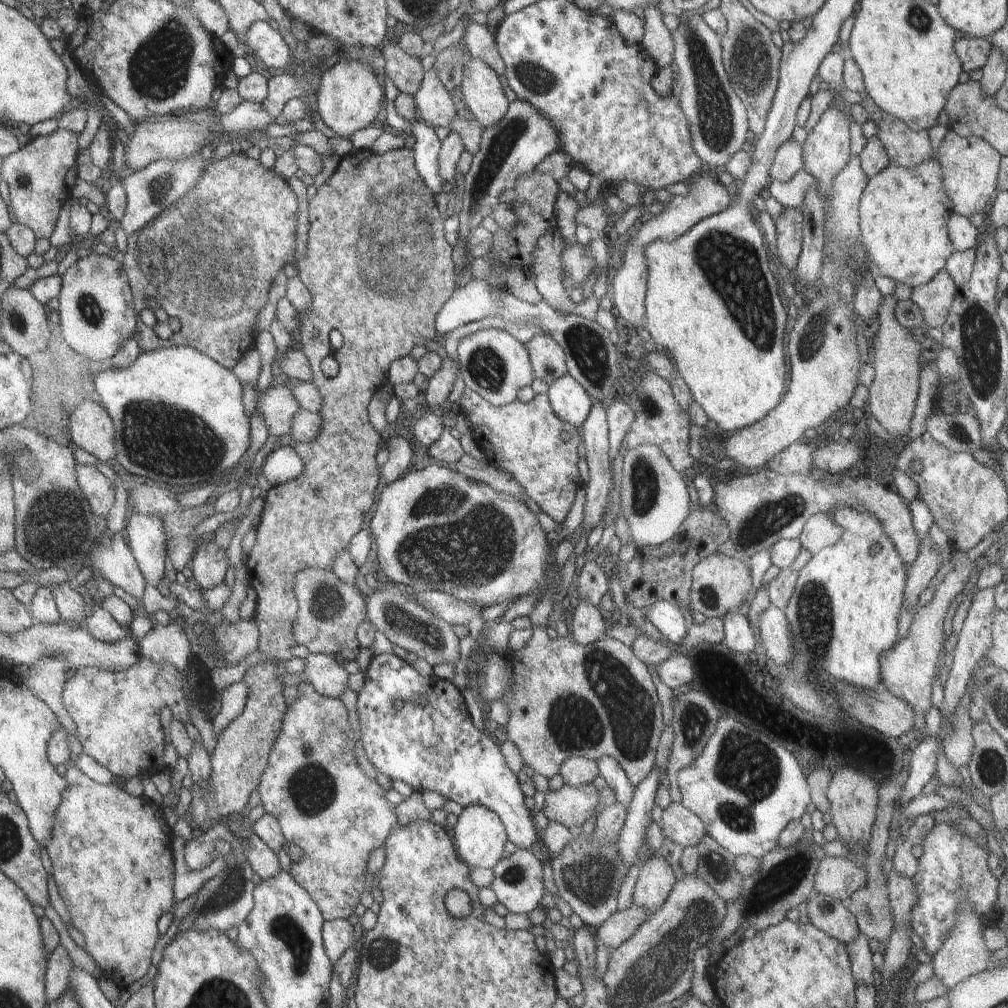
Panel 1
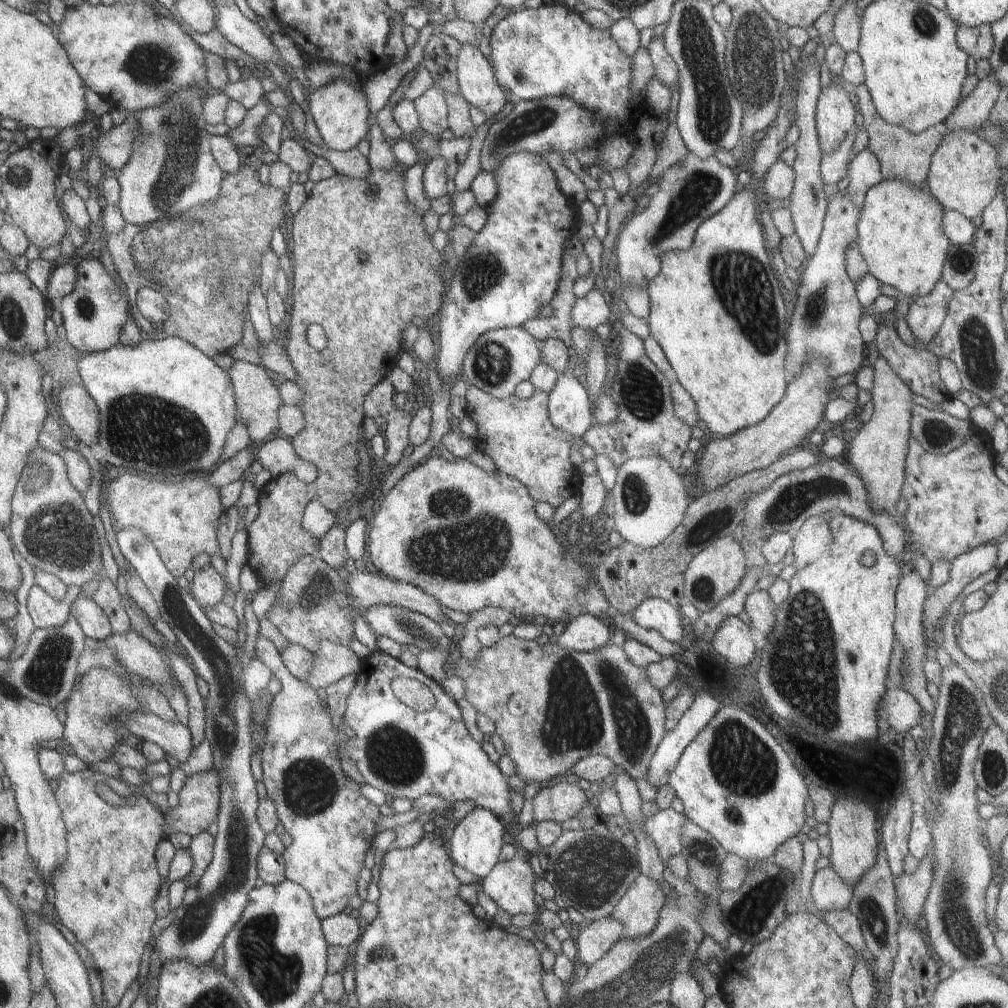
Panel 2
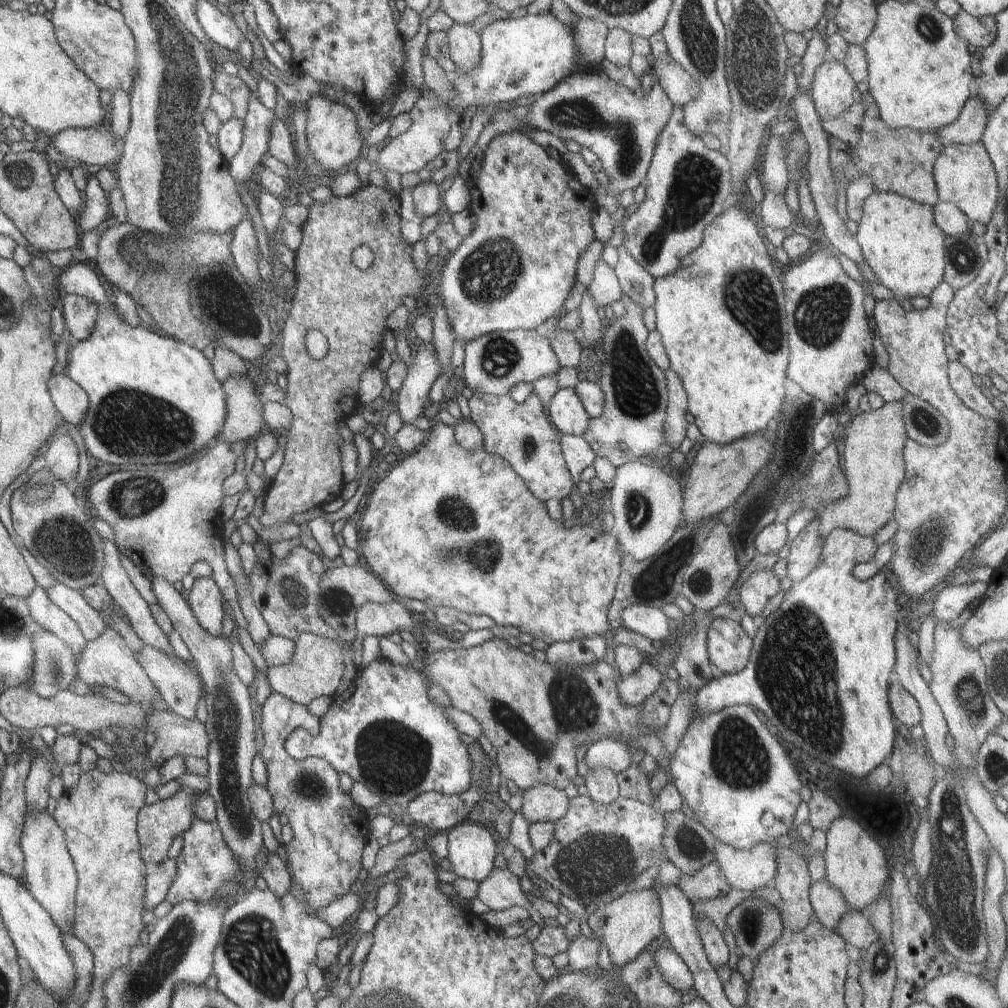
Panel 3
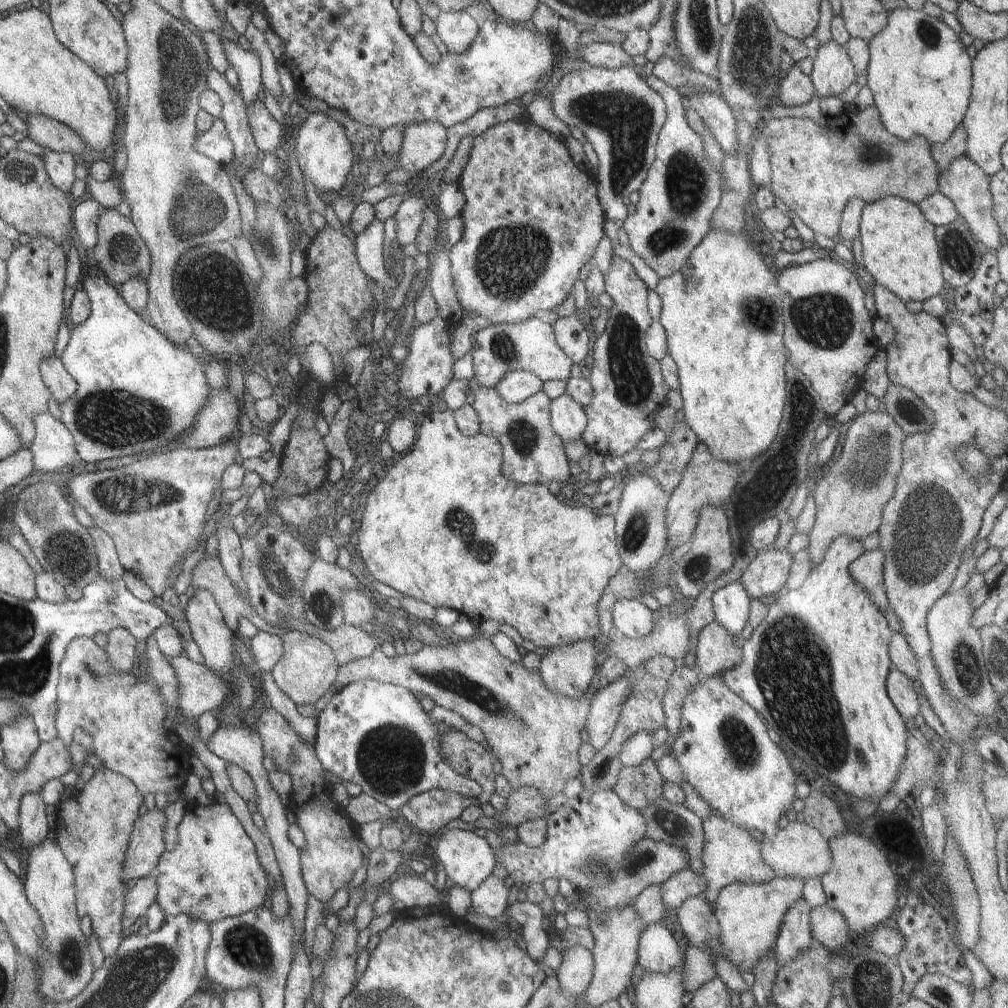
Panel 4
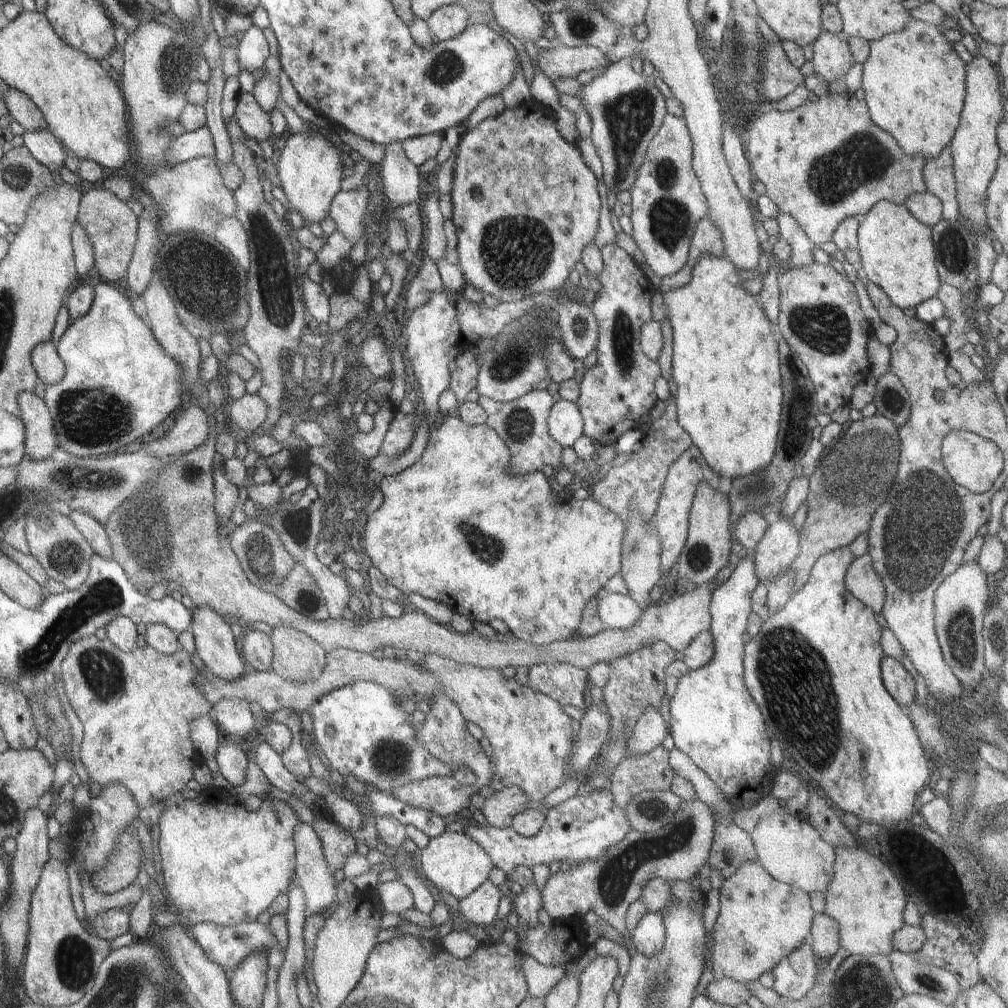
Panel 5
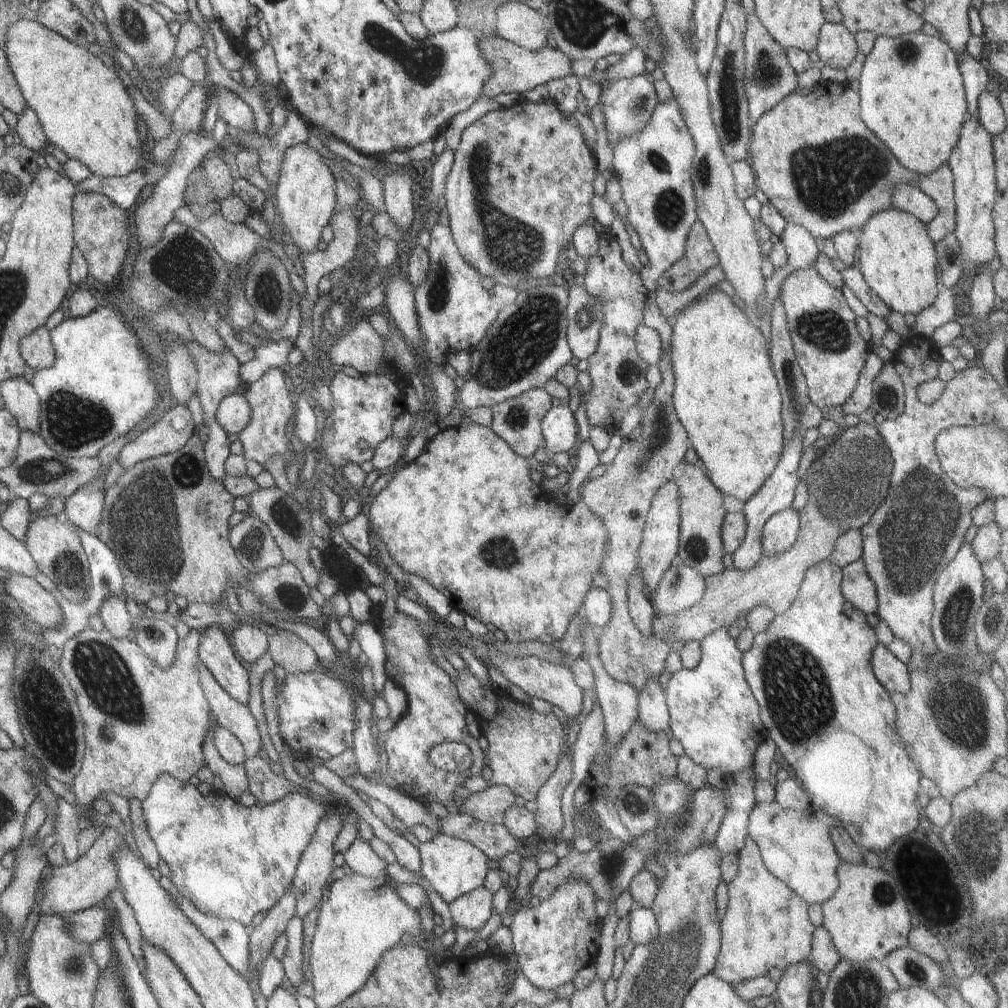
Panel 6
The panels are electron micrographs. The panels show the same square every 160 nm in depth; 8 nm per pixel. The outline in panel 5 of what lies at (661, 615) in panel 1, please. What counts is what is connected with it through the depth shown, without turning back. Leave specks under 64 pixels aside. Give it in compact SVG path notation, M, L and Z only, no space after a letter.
M604 591L598 600L598 614L606 629L630 629L643 611L630 595Z

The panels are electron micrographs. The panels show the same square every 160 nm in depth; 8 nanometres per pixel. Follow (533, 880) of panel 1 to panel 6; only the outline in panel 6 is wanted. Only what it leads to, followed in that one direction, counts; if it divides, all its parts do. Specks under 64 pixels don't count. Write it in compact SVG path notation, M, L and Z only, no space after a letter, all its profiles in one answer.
M484 886L461 896L449 904L456 926L477 931L492 916L493 894Z

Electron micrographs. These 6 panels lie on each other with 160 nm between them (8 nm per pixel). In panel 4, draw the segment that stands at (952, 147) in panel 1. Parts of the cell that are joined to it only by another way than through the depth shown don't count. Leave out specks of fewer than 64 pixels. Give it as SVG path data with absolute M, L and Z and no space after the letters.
M966 154L960 155L950 161L937 178L939 192L947 196L956 207L958 214L967 224L975 239L980 242L984 250L996 251L1000 248L1000 236L998 223L993 215L993 196L990 190L991 176L986 175Z

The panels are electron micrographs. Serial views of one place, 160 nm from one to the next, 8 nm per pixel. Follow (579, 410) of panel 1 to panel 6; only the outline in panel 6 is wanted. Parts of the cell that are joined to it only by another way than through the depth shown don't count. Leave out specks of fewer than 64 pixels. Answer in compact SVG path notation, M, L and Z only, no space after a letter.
M568 405L553 406L541 420L541 431L550 456L574 448L578 438L578 425Z

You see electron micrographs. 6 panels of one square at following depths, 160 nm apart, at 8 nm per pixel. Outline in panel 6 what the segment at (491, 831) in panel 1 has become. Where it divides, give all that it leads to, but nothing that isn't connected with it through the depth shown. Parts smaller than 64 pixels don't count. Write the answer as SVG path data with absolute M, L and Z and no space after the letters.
M408 832L404 837L420 851L421 876L430 882L444 902L450 904L482 886L489 870L489 858L474 845L444 833L434 834L432 840L425 843L416 840L412 832Z

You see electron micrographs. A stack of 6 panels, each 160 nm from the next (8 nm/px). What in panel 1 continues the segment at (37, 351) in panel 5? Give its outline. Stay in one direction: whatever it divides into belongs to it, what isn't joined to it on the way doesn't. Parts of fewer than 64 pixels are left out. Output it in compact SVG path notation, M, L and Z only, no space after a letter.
M83 400L65 420L70 424L68 439L72 447L80 447L102 462L109 463L116 456L115 428L101 403Z

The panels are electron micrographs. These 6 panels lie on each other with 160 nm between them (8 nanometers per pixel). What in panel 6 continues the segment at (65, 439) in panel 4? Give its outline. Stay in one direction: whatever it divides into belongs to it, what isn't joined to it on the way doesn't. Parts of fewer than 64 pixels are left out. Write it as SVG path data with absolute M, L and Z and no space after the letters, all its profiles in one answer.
M14 377L2 382L1 395L5 408L17 420L21 431L40 432L40 397L24 377Z

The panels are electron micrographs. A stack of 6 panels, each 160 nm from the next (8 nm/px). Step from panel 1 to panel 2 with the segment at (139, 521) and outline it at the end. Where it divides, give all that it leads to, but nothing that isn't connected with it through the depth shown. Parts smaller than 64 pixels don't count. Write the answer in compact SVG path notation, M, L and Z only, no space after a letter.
M128 527L127 529L116 529L116 540L124 558L137 570L150 594L154 597L159 608L159 616L170 625L170 628L178 637L180 648L192 666L194 665L194 672L197 676L203 678L210 688L205 704L205 740L211 746L213 768L217 770L221 778L220 808L215 820L218 831L213 846L213 859L202 878L197 882L198 886L194 885L185 890L182 904L174 912L176 916L174 916L172 924L160 934L155 943L155 949L159 950L161 954L162 965L171 960L184 959L190 961L194 966L201 967L212 962L214 953L222 946L226 935L232 930L232 927L244 912L248 904L249 892L256 886L255 882L258 878L257 856L259 850L265 845L266 834L257 821L259 798L256 792L256 782L250 770L250 758L252 758L253 753L251 737L252 700L246 696L242 688L244 668L239 665L238 658L236 658L237 654L234 651L234 648L239 648L239 646L236 644L232 647L216 635L212 627L212 621L205 615L193 594L186 594L184 589L178 586L176 577L162 562L159 552L149 536L142 529Z

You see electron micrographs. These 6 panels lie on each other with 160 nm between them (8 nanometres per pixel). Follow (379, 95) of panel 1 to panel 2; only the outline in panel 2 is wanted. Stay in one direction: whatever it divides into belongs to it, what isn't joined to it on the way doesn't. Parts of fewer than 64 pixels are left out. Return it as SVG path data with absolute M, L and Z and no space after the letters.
M338 79L317 88L308 97L310 113L322 137L324 147L333 151L347 151L356 147L368 134L372 125L372 114L367 94L360 87L353 87L351 82Z

